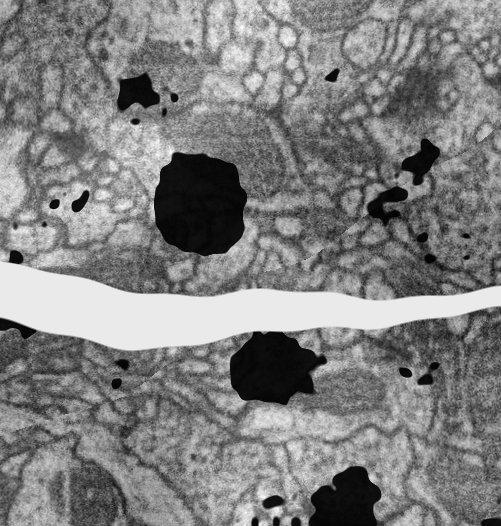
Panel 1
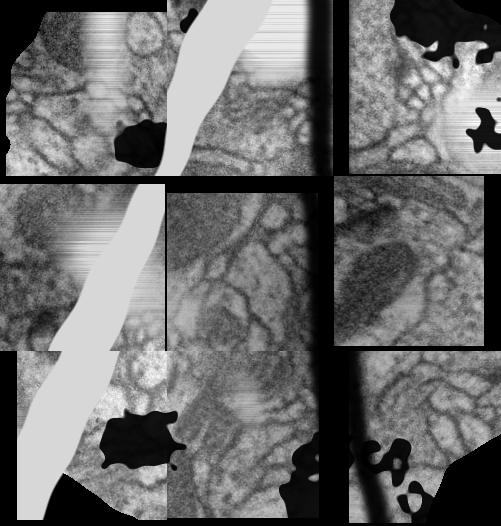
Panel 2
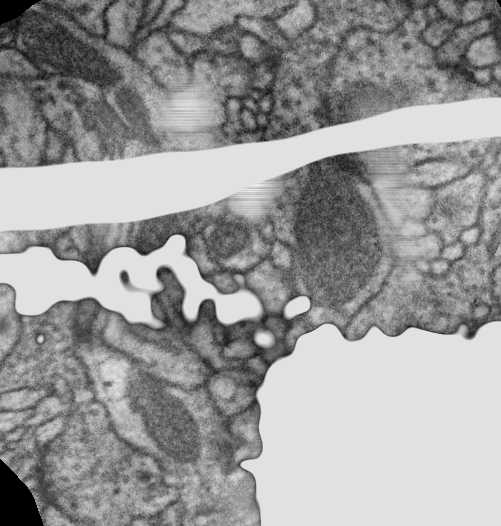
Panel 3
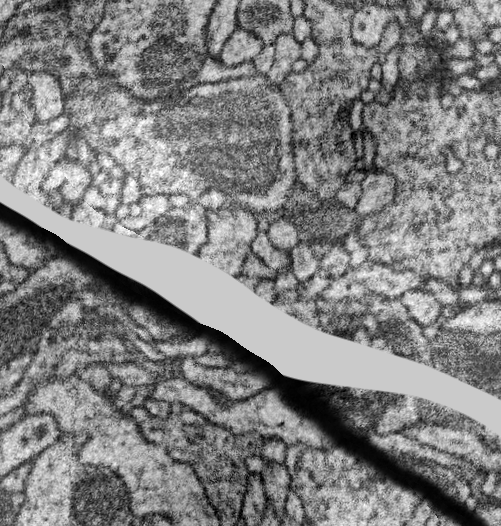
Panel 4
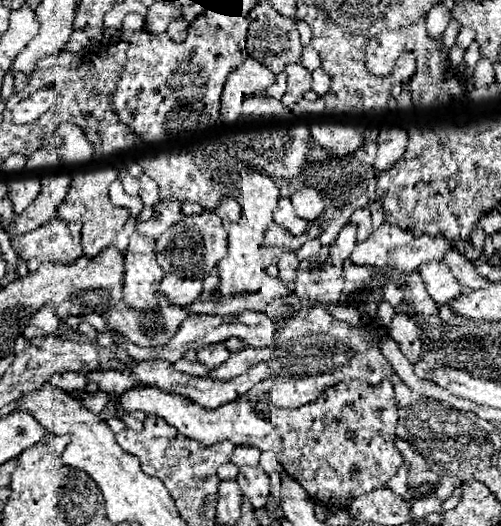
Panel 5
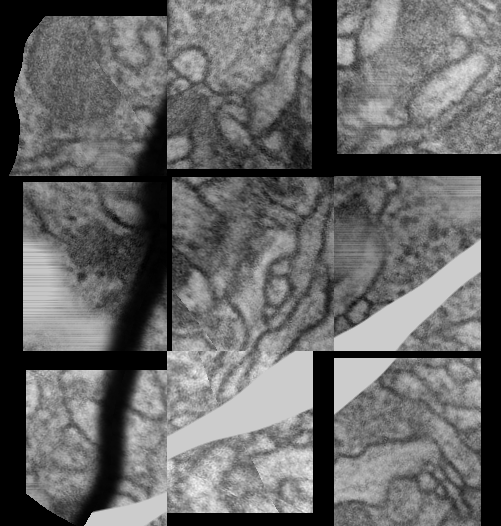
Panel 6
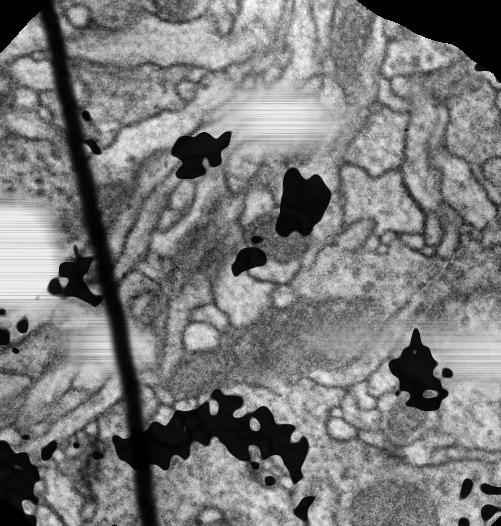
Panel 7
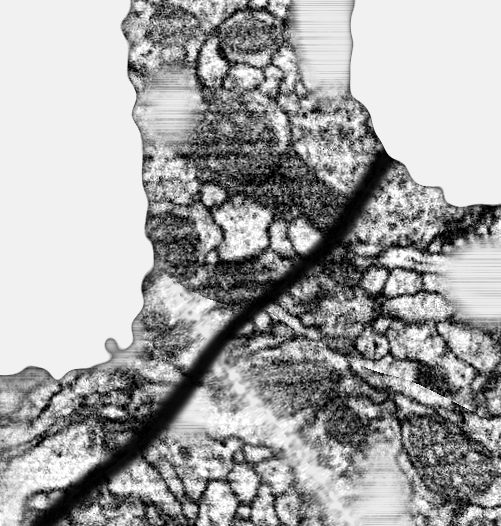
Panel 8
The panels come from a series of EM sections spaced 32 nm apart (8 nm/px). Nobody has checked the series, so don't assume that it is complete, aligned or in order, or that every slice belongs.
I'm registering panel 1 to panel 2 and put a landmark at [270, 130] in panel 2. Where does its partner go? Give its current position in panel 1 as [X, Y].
[334, 169]

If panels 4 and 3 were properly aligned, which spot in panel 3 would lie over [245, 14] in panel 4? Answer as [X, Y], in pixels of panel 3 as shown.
[443, 192]

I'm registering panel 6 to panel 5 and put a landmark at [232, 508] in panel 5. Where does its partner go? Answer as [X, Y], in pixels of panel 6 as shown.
[420, 387]

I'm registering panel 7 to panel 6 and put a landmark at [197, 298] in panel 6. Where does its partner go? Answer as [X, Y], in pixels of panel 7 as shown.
[257, 203]

